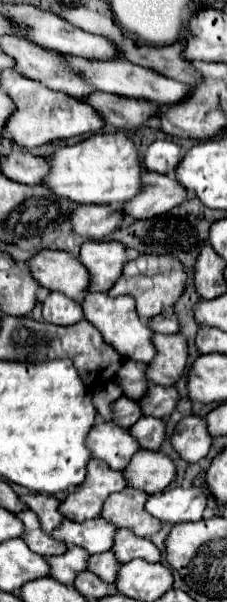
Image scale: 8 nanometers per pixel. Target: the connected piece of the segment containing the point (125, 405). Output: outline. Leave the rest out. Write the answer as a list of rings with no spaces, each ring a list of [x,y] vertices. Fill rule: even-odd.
[[[122,396],[118,402],[114,402],[114,420],[116,420],[116,424],[130,428],[142,416],[144,416],[144,412],[142,412],[140,404],[134,402],[132,398]]]

